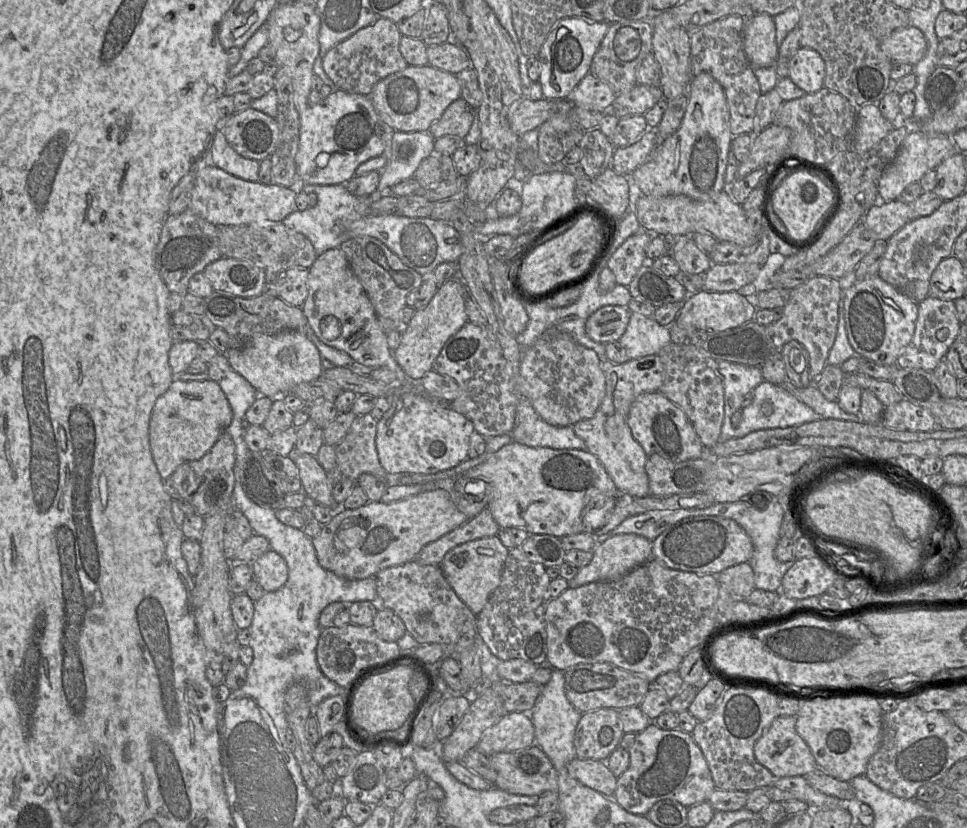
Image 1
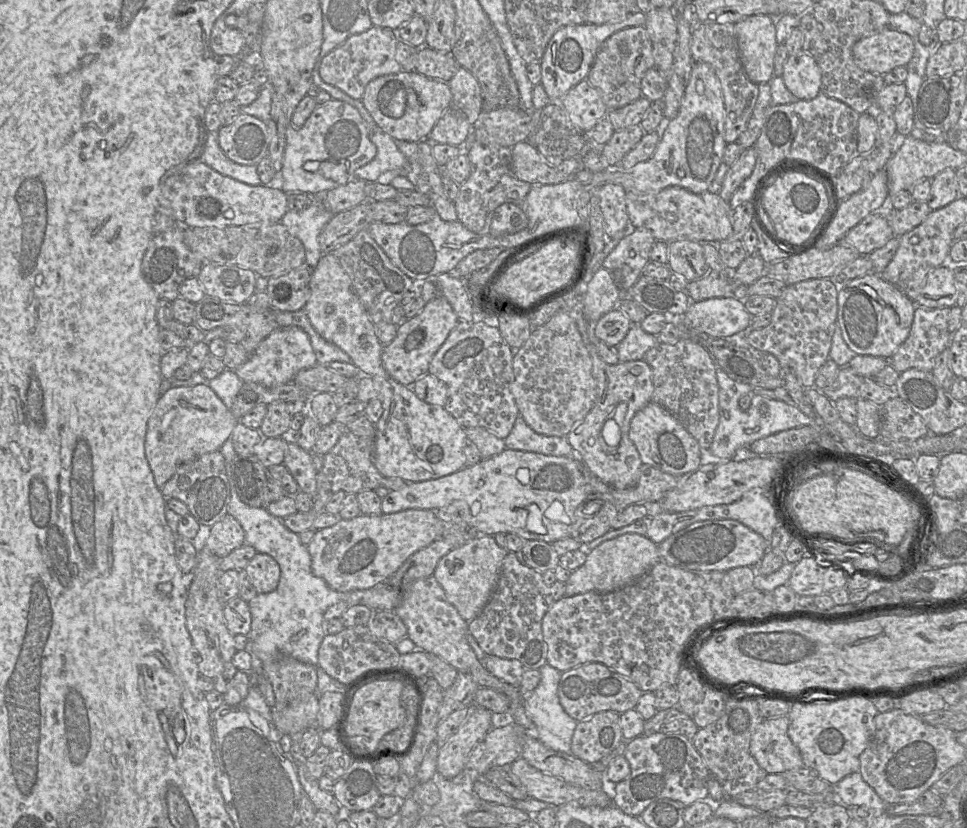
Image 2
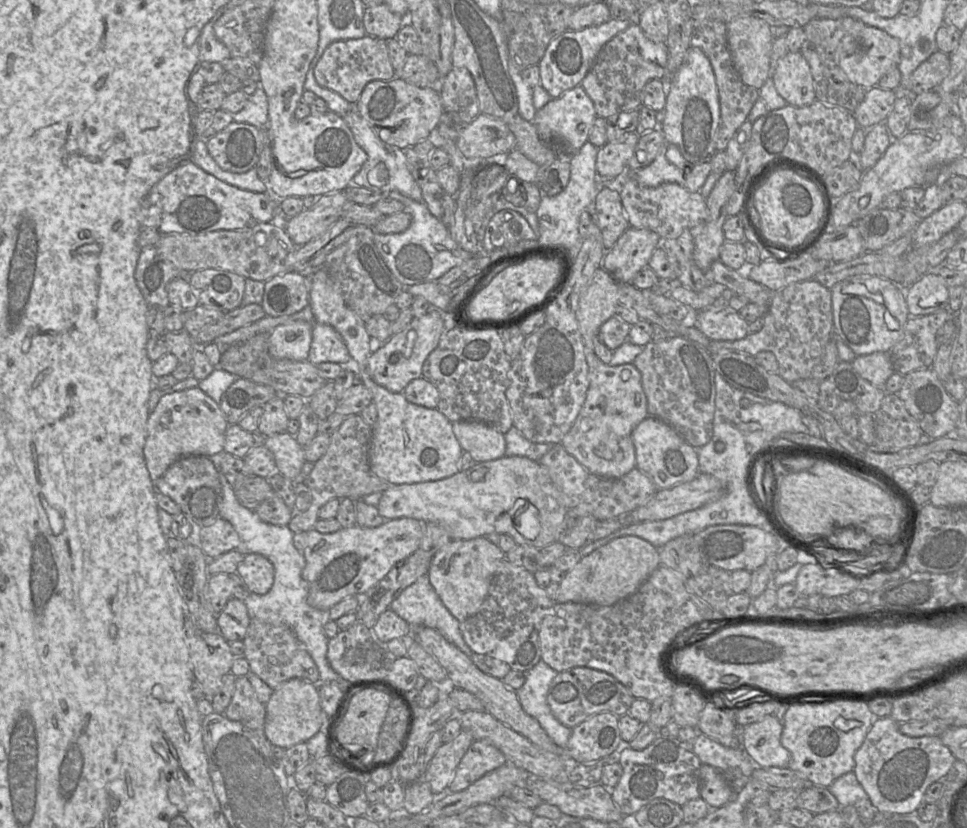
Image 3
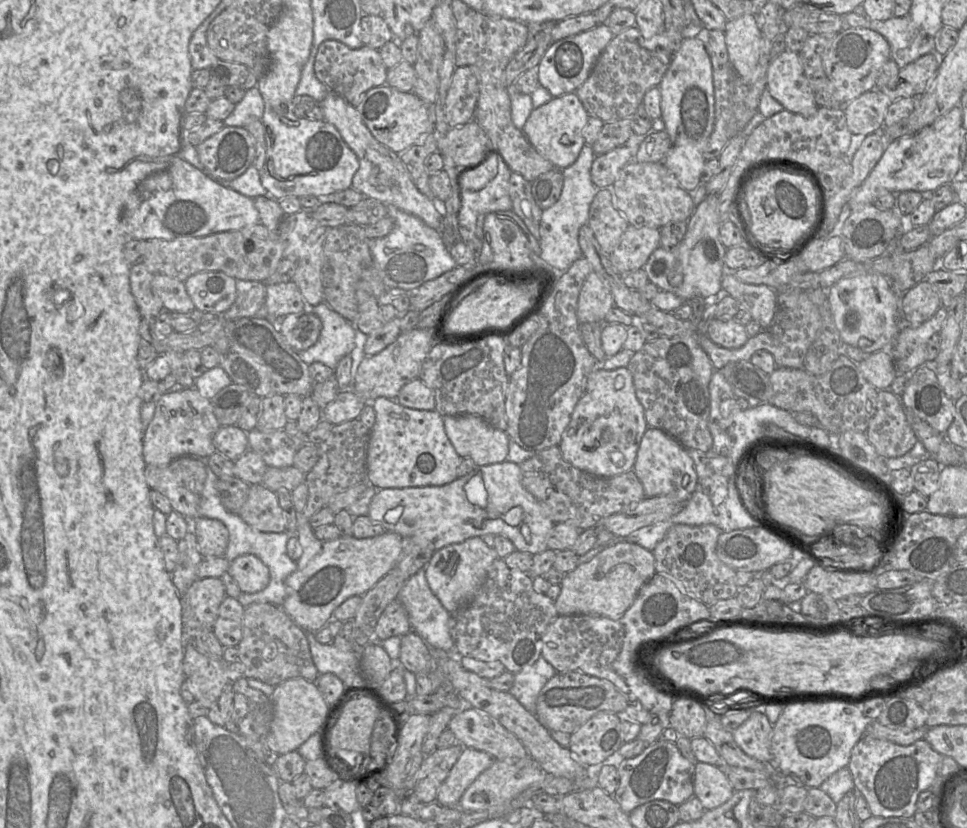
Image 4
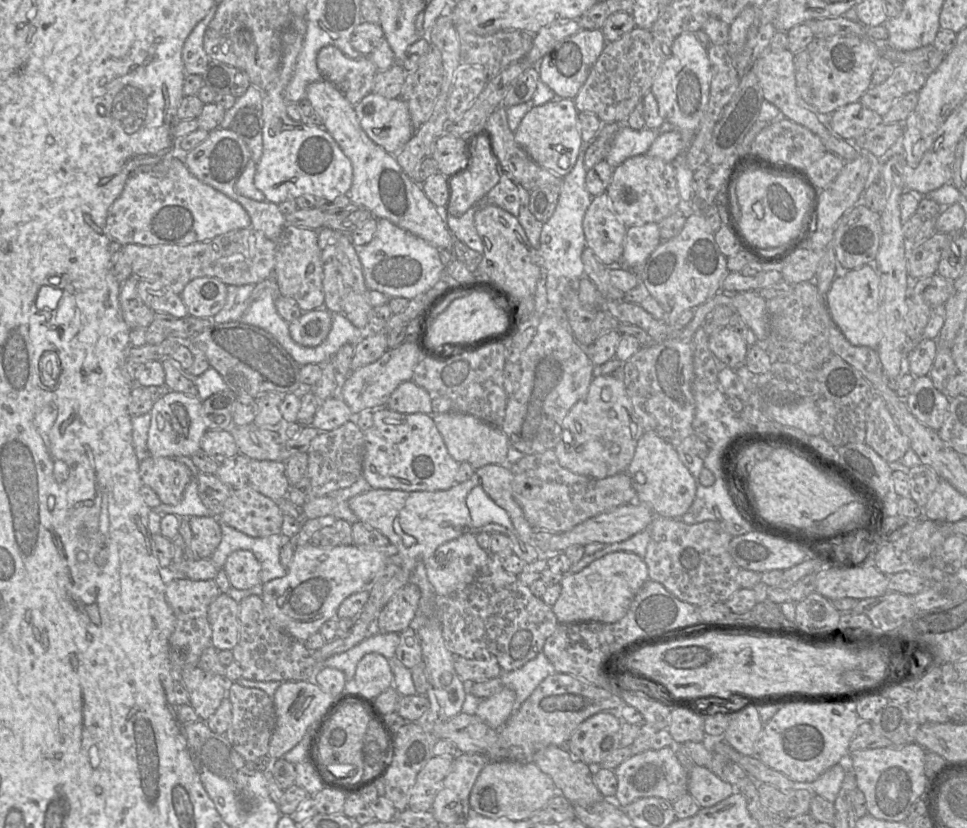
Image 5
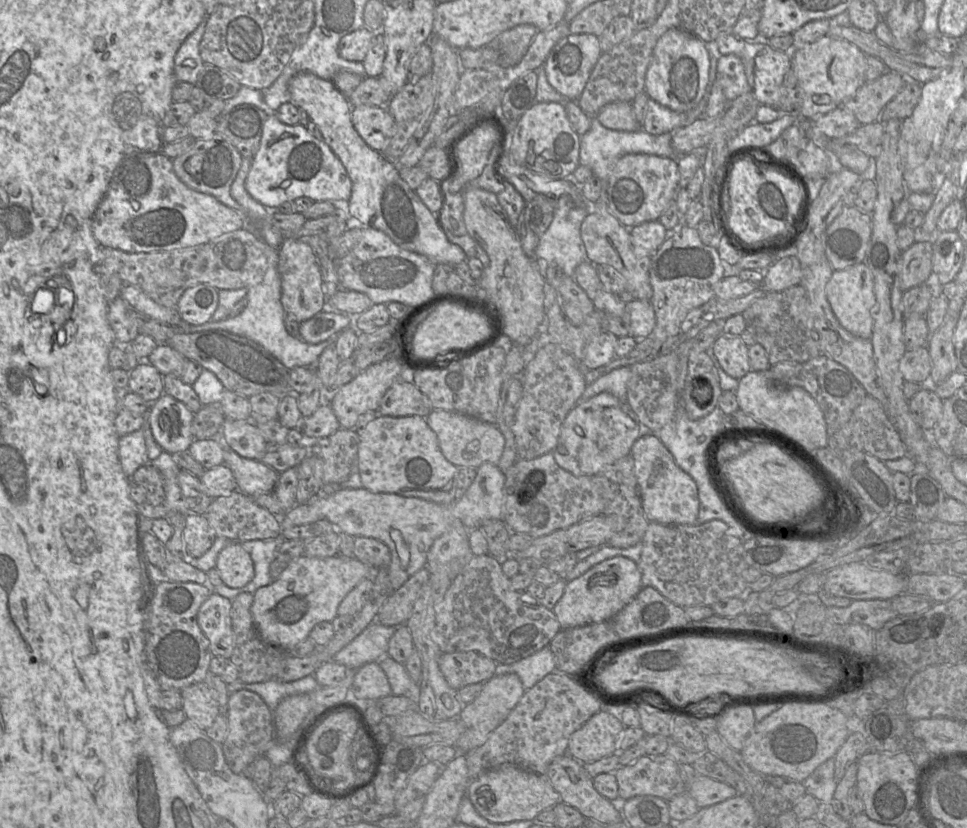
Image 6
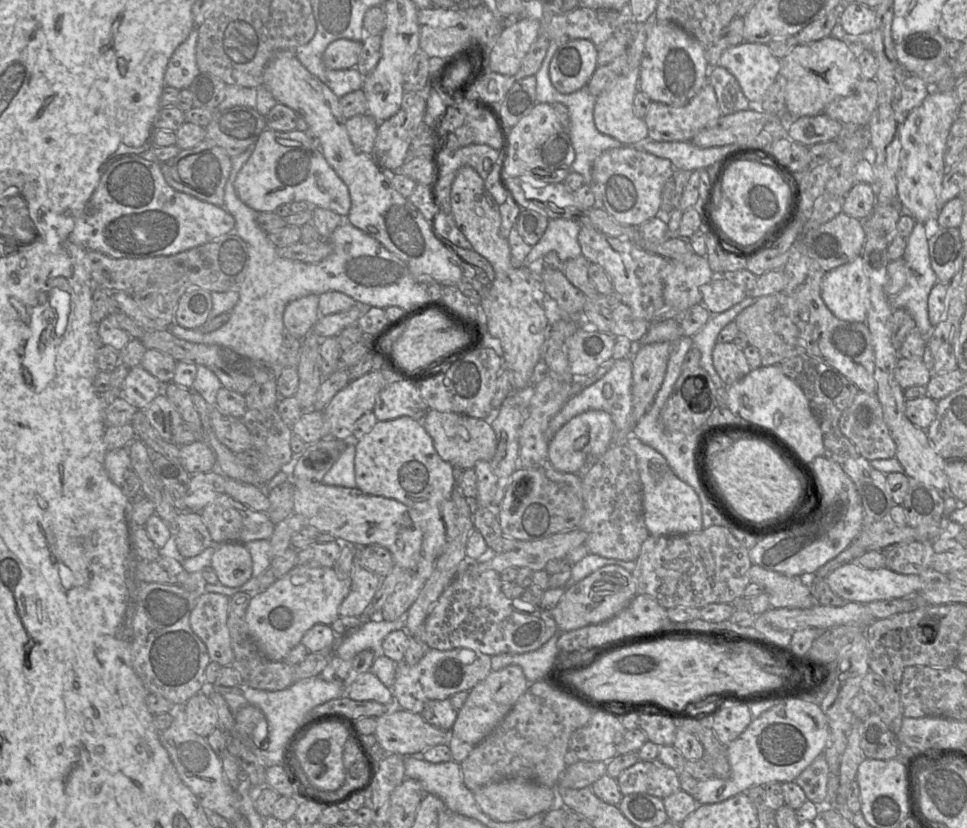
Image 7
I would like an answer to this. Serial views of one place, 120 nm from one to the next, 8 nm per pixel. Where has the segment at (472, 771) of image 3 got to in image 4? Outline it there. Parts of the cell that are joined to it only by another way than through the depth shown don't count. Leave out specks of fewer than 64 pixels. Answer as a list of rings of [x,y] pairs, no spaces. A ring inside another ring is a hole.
[[[464,747],[447,778],[440,786],[436,801],[446,807],[458,807],[466,789],[492,765],[494,760],[484,751]]]

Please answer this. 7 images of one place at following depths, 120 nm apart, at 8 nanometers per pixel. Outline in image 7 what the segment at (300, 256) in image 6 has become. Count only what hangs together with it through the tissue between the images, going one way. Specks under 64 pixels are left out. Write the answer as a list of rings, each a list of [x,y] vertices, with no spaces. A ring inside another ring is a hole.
[[[307,295],[287,304],[283,313],[285,332],[297,339],[303,339],[312,332],[320,317],[319,295]]]

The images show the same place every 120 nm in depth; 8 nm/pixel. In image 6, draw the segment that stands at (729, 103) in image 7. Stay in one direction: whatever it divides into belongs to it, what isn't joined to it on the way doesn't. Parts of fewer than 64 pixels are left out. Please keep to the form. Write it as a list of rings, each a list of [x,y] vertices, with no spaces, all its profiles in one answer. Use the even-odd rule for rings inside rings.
[[[734,55],[719,56],[716,81],[729,102],[751,90],[741,59]]]

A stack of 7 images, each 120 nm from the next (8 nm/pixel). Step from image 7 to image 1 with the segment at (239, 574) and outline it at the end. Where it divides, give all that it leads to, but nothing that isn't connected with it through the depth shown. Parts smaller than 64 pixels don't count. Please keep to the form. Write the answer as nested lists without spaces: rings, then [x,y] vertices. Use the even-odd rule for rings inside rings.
[[[269,550],[252,562],[253,580],[259,583],[265,592],[279,590],[288,579],[288,567],[285,559]]]

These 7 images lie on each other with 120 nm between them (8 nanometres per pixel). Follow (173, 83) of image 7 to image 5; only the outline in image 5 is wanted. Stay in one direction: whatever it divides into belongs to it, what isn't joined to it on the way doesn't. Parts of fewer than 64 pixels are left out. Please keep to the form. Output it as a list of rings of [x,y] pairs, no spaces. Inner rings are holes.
[[[204,17],[198,22],[183,44],[181,55],[186,74],[202,75],[212,60],[203,48],[205,29],[211,20]]]

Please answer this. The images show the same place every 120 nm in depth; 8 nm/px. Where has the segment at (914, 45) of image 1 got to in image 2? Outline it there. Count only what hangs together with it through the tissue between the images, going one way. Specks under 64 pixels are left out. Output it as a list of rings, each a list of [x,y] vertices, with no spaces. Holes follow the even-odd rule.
[[[887,27],[857,41],[852,55],[862,70],[883,76],[897,67],[906,67],[914,51],[911,36]]]

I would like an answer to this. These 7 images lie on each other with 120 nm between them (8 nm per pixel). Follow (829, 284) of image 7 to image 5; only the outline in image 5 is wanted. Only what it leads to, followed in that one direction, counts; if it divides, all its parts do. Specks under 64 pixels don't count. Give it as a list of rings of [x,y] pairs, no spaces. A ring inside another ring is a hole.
[[[872,264],[841,271],[833,280],[826,295],[826,305],[833,322],[854,346],[877,350],[882,338],[880,329],[879,277]]]

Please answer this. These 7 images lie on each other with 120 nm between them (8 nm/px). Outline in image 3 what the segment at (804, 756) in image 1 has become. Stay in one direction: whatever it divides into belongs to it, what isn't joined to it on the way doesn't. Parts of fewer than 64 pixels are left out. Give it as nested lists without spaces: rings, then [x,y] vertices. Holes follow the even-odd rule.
[[[774,715],[742,728],[742,745],[756,767],[786,768],[790,752],[781,744],[783,724]]]

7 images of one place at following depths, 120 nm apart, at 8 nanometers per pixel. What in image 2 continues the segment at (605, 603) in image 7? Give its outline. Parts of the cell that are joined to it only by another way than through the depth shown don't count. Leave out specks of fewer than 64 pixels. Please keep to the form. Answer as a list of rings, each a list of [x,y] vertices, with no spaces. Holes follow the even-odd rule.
[[[627,533],[607,540],[592,550],[585,563],[571,573],[565,582],[565,596],[620,590],[641,578],[659,561],[658,545],[640,534]]]

